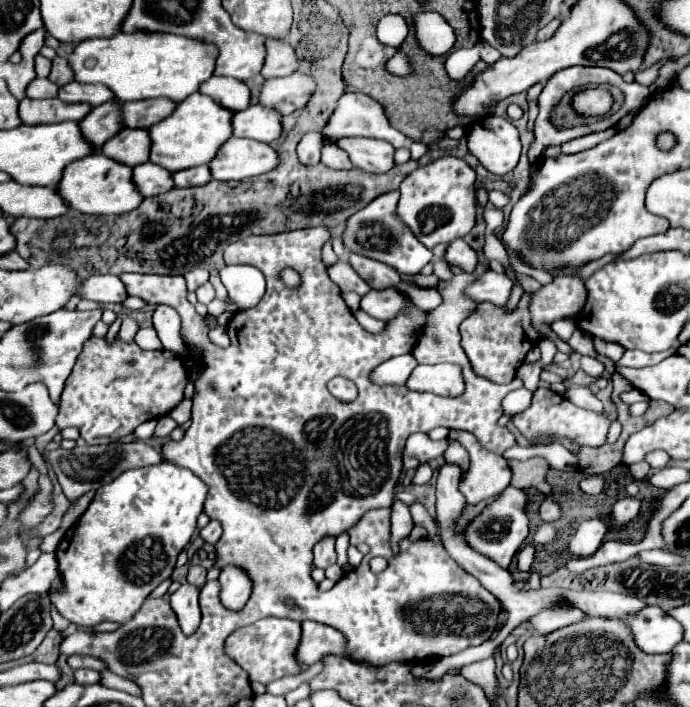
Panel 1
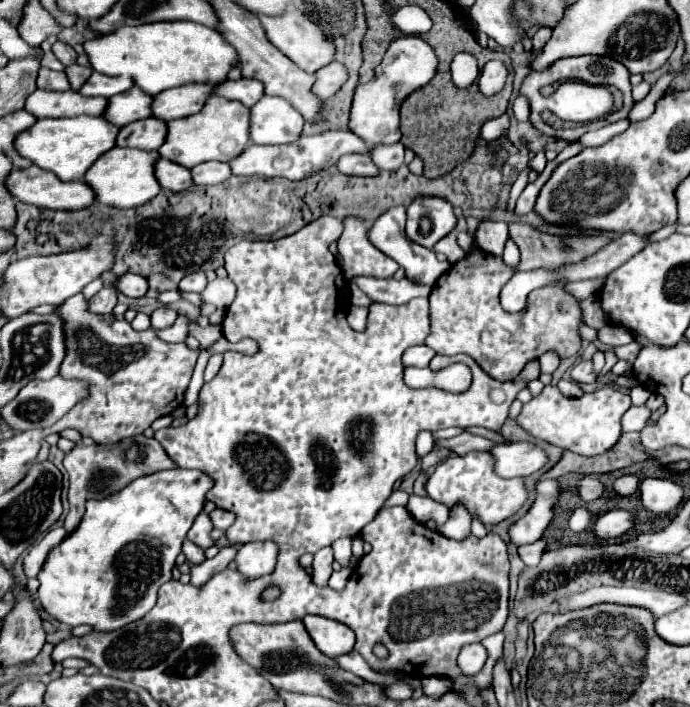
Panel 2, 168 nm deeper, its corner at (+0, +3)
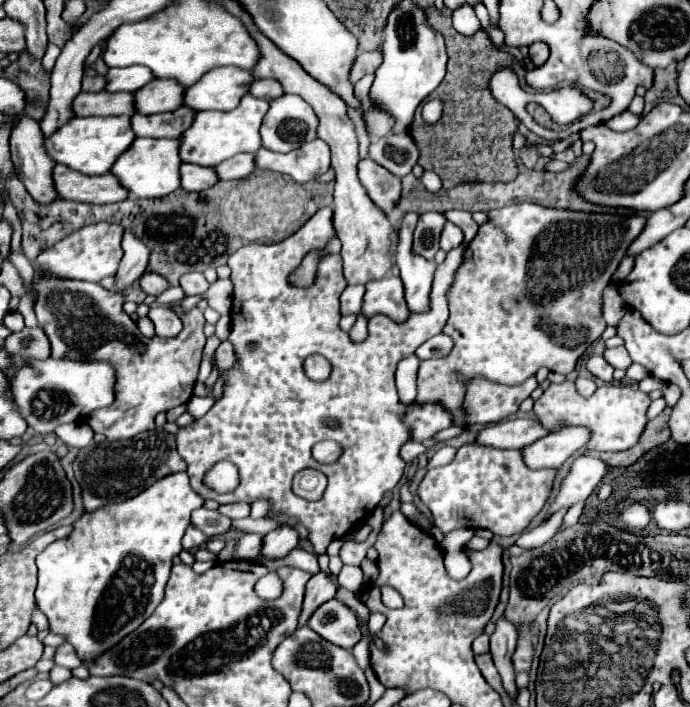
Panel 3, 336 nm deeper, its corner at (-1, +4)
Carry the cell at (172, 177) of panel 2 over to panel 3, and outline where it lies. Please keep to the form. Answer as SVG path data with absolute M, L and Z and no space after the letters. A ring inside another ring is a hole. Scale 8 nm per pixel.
M191 163L181 165L181 187L185 191L203 191L215 183L217 183L217 175L211 167L201 167Z

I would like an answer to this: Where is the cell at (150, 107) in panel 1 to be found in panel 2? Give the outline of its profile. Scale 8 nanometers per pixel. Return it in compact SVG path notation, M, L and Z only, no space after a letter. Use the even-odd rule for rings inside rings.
M192 82L188 86L178 86L176 90L164 90L152 102L152 114L156 118L184 118L196 114L204 108L206 100L212 96L216 84L208 82Z

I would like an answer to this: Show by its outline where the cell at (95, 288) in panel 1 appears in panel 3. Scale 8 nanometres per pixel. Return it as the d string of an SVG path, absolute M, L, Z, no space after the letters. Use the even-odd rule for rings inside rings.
M143 273L139 279L139 285L147 295L161 295L169 287L167 281L157 273Z

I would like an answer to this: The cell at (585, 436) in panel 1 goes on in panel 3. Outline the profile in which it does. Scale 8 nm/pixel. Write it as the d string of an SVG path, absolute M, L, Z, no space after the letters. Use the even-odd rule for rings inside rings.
M563 381L561 385L549 385L543 395L535 401L533 413L549 433L555 433L557 429L569 427L569 425L585 425L593 437L587 441L589 451L625 451L633 447L643 433L643 427L647 423L645 409L649 407L647 393L641 393L639 389L631 389L625 385L607 383L601 385L589 399L581 397L575 391L573 381Z

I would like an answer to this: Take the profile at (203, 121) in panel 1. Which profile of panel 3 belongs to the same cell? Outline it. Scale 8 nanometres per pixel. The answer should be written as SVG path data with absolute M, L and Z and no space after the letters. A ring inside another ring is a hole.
M245 95L237 109L233 111L199 111L193 117L191 127L179 137L181 159L185 163L213 167L237 153L255 153L261 147L259 127L267 109L269 109L267 101L257 99L253 95Z

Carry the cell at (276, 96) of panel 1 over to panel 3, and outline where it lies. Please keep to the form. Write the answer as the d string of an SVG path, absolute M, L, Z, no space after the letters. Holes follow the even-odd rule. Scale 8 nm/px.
M373 51L373 53L357 53L353 69L349 71L349 81L355 85L365 73L373 73L377 67L381 65L381 51Z

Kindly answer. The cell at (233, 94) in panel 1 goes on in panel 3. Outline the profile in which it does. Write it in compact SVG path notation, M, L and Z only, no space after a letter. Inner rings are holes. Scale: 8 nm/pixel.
M257 79L251 87L249 87L249 93L257 99L265 99L265 101L271 101L279 95L283 95L283 89L281 89L281 83L275 81L275 79Z

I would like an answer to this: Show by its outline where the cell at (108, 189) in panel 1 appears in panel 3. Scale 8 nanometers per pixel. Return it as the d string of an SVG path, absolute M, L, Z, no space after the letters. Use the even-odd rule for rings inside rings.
M135 139L133 145L117 157L113 163L113 169L109 169L111 175L115 175L121 181L121 187L137 197L137 199L155 199L155 197L165 197L167 193L175 191L179 187L179 141L177 139Z

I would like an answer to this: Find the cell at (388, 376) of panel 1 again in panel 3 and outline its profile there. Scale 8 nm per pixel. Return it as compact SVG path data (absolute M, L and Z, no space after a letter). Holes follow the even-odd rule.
M439 333L439 335L431 337L429 341L425 341L423 345L419 345L417 351L415 351L415 355L417 355L421 361L423 361L423 359L445 357L445 355L451 351L451 347L453 347L453 341L451 341L447 335Z

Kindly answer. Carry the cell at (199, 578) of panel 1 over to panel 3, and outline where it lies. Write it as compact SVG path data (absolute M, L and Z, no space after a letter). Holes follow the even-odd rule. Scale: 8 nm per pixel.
M189 525L189 529L185 531L185 537L183 537L183 549L185 551L197 551L203 543L207 543L209 540L210 538L205 537L199 529Z

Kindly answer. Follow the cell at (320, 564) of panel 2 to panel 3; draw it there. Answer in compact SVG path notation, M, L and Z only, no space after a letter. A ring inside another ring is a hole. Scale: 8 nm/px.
M319 571L317 575L313 575L307 583L307 593L305 593L305 601L303 601L303 611L299 617L299 625L305 625L307 619L311 617L311 613L325 601L329 601L335 595L335 585L329 579L327 573Z

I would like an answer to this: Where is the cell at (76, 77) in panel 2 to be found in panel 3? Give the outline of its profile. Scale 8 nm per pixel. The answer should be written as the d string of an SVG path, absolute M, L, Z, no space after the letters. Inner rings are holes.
M85 75L83 77L83 91L101 91L105 87L105 79L95 75L95 77L89 77Z

